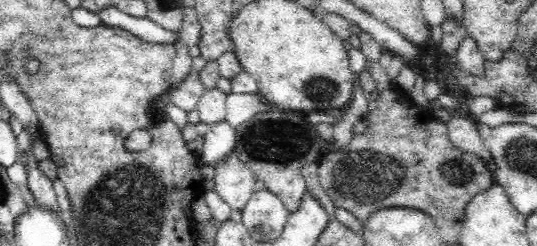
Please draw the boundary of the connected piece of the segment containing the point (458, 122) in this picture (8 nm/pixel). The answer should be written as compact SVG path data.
M453 115L451 121L445 123L448 138L458 149L477 155L489 168L494 170L495 167L493 167L494 163L491 153L489 153L485 144L482 142L477 128L474 126L474 122L471 118L467 119Z

